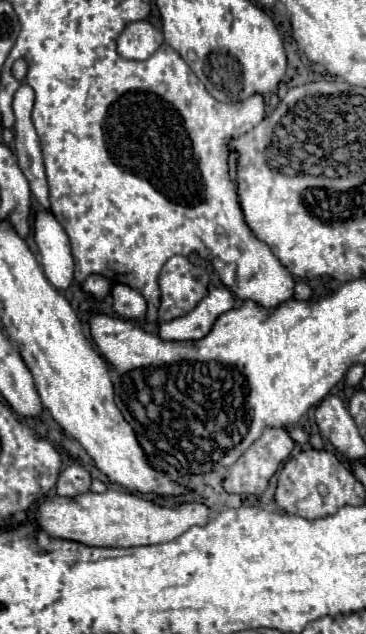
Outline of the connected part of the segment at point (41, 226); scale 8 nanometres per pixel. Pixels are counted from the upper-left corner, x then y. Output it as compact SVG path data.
M40 210L34 218L34 240L42 258L46 278L54 288L66 290L74 278L70 242L62 224L48 210Z

